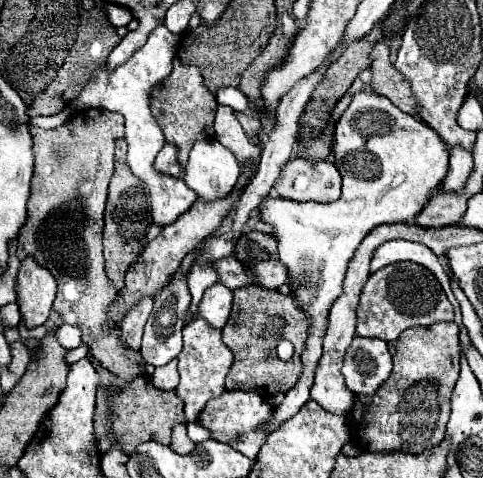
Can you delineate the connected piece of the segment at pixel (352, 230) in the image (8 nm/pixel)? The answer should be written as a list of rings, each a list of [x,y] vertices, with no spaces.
[[[373,91],[355,93],[351,105],[339,117],[333,155],[343,175],[341,199],[333,203],[309,201],[303,205],[299,201],[267,195],[257,207],[261,221],[271,225],[271,235],[279,243],[279,255],[281,263],[287,267],[287,283],[293,299],[309,319],[307,343],[301,351],[301,377],[295,387],[285,393],[283,403],[273,409],[271,419],[263,427],[265,433],[279,429],[293,417],[293,403],[309,401],[315,369],[323,353],[329,309],[343,293],[347,265],[365,235],[381,223],[411,223],[427,207],[431,201],[429,193],[441,185],[449,169],[449,145],[441,135]]]

